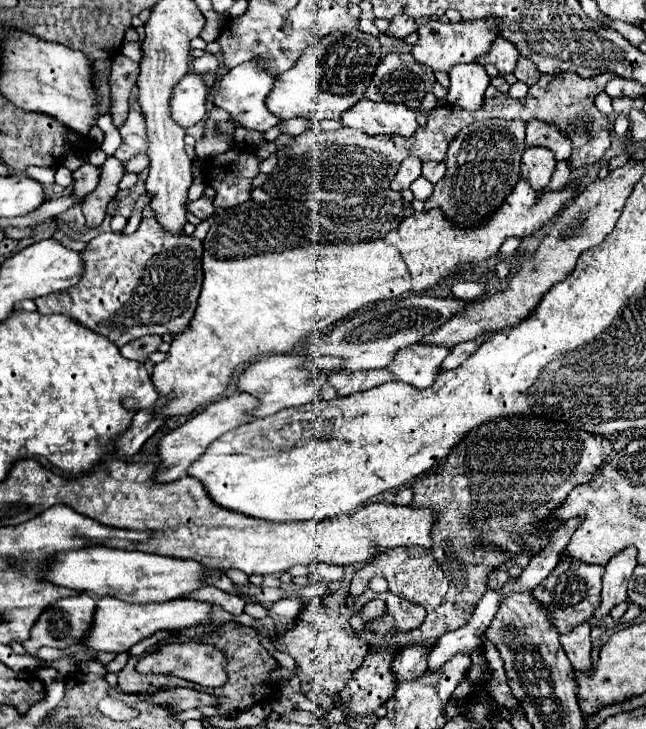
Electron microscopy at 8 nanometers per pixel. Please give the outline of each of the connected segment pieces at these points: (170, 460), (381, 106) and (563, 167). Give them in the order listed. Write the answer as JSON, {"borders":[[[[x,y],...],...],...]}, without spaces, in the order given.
{"borders":[[[[235,394],[233,398],[219,398],[211,404],[207,404],[201,412],[197,412],[195,416],[191,416],[185,424],[181,424],[179,428],[171,430],[169,434],[165,434],[159,442],[159,458],[161,464],[155,472],[155,480],[157,482],[171,482],[177,480],[181,476],[185,476],[185,470],[207,450],[207,446],[217,440],[221,434],[225,434],[227,430],[233,430],[245,422],[251,420],[249,410],[257,408],[257,400],[249,394]]],[[[359,100],[345,116],[341,116],[343,128],[361,128],[367,136],[377,134],[403,134],[413,136],[417,130],[415,110],[405,104],[389,104],[389,102],[371,102]]],[[[557,162],[557,168],[553,172],[553,180],[551,180],[551,184],[543,192],[563,190],[567,186],[567,182],[569,182],[569,174],[571,174],[571,168],[567,166],[567,162]]]]}

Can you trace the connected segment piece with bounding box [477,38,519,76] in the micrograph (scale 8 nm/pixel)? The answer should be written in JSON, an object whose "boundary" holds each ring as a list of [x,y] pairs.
{"boundary":[[[497,38],[493,42],[493,48],[489,48],[489,52],[485,56],[481,56],[481,60],[477,60],[481,66],[487,66],[487,64],[493,64],[499,74],[511,74],[515,70],[515,64],[517,64],[517,58],[519,58],[519,52],[517,48],[507,42],[505,38]]]}

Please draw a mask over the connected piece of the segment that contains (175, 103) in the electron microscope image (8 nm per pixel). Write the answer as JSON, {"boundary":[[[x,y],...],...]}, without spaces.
{"boundary":[[[189,74],[181,84],[177,84],[173,92],[171,104],[171,116],[181,124],[183,128],[195,126],[207,112],[207,98],[209,92],[205,88],[205,82],[199,74]]]}

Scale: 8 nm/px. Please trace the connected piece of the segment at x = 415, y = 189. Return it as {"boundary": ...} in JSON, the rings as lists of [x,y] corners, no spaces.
{"boundary":[[[421,176],[419,180],[415,180],[409,188],[411,188],[413,196],[415,196],[417,200],[423,200],[423,202],[433,194],[433,184],[431,184],[431,182],[427,182],[423,176]]]}

